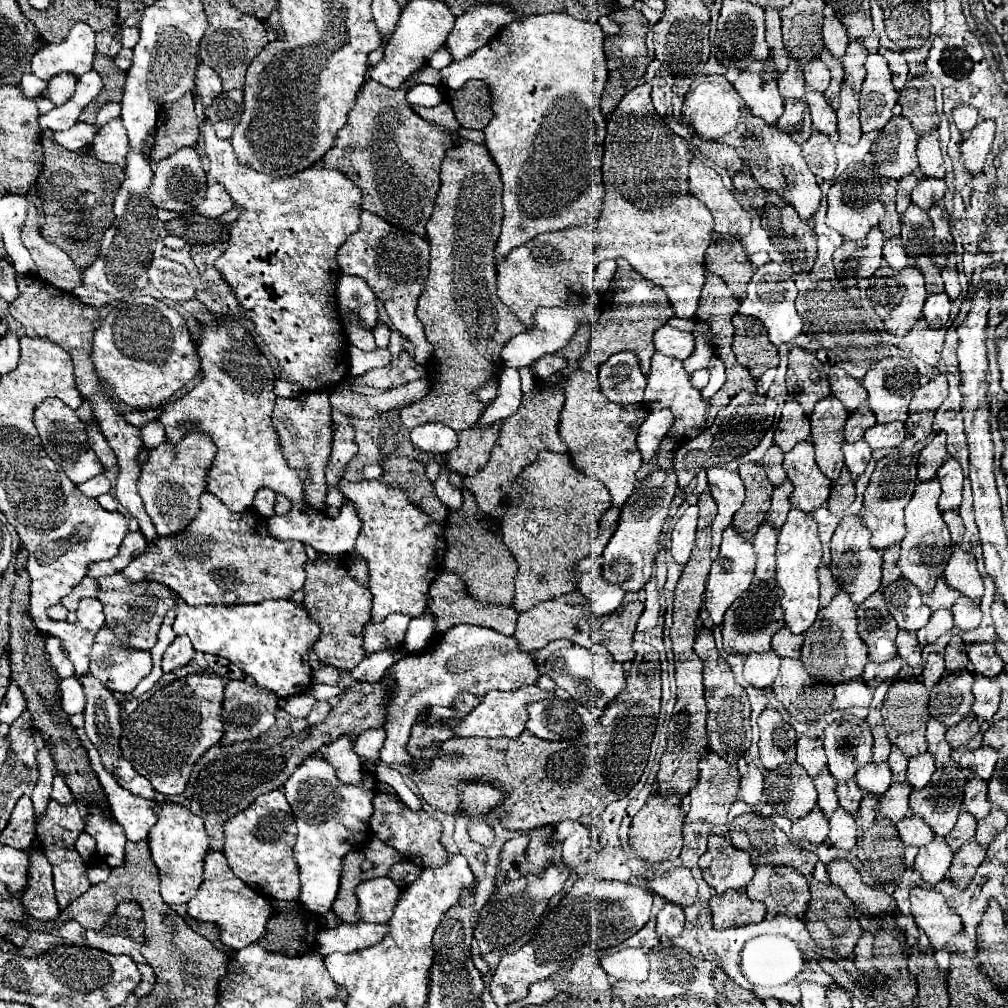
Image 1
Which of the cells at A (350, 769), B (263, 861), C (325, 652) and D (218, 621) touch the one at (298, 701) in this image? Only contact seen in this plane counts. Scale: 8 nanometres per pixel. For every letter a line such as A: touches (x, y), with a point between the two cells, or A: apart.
A: apart
B: apart
C: apart
D: touches (292, 695)

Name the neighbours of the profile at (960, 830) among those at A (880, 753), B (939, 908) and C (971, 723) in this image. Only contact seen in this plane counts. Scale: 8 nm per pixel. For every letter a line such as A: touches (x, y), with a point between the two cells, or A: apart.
A: apart
B: apart
C: apart

